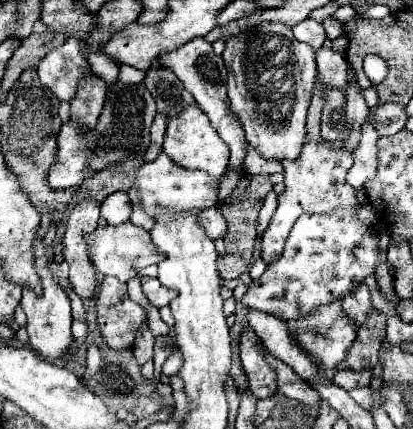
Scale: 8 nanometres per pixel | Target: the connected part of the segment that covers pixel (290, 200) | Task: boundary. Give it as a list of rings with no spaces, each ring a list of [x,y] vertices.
[[[308,139],[304,143],[302,155],[298,161],[284,161],[284,183],[286,191],[278,197],[278,209],[268,225],[268,231],[262,237],[262,259],[266,265],[274,263],[282,251],[286,237],[290,235],[296,219],[302,213],[324,213],[334,211],[336,207],[348,207],[348,209],[360,209],[360,203],[356,199],[356,191],[348,185],[344,185],[346,171],[352,167],[352,155],[344,153],[342,149],[332,149],[328,141],[316,141]]]

